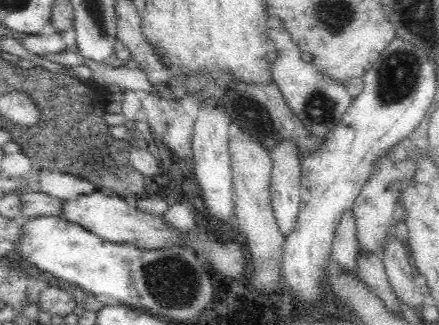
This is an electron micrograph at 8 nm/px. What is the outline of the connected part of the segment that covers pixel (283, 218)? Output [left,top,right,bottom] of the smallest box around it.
[269,138,301,237]

